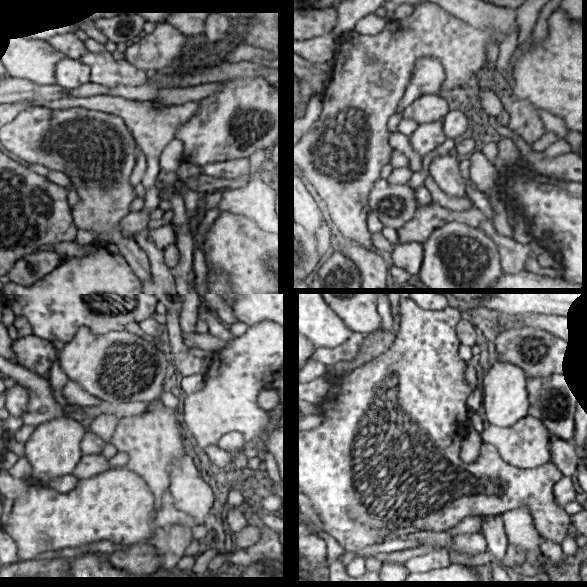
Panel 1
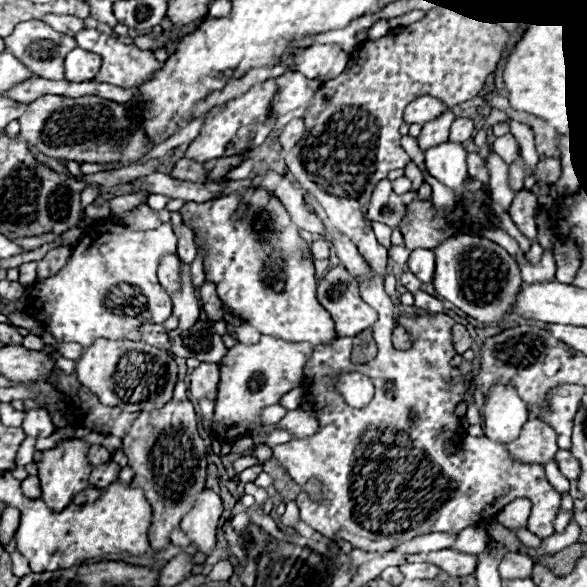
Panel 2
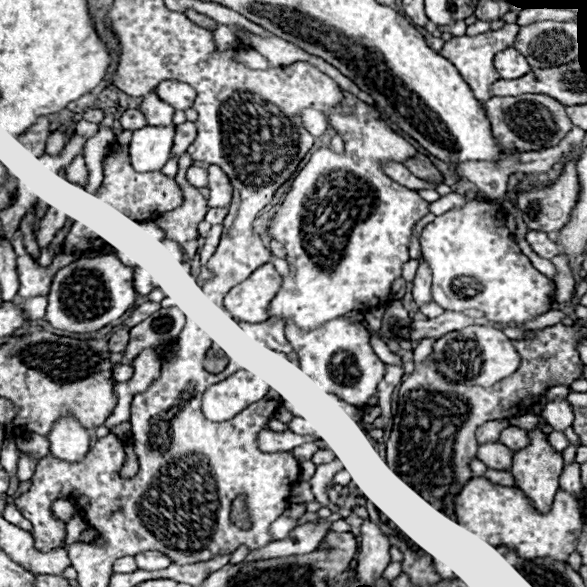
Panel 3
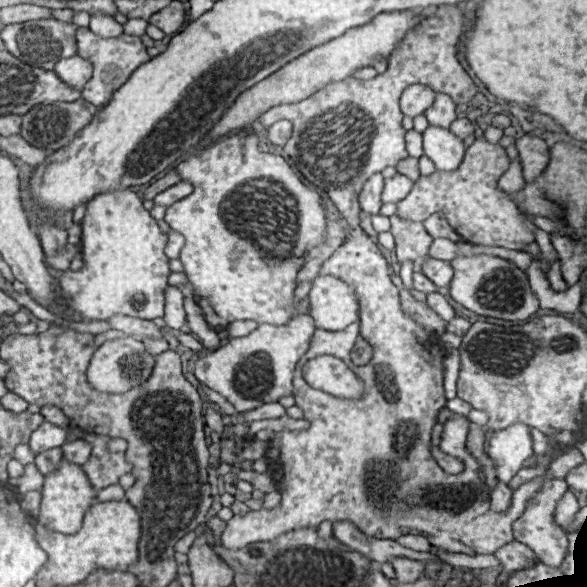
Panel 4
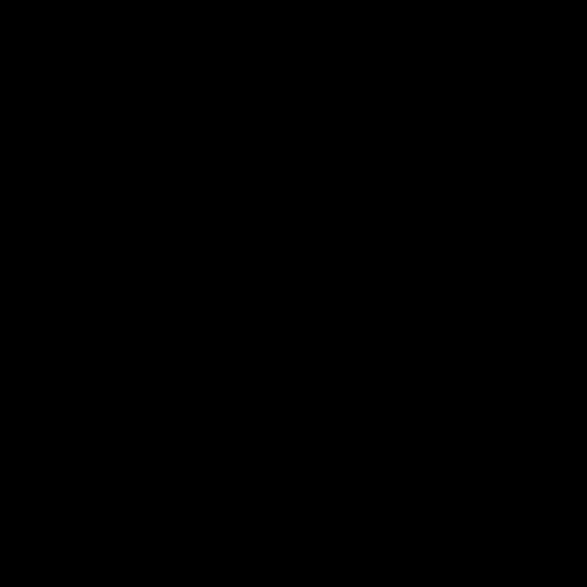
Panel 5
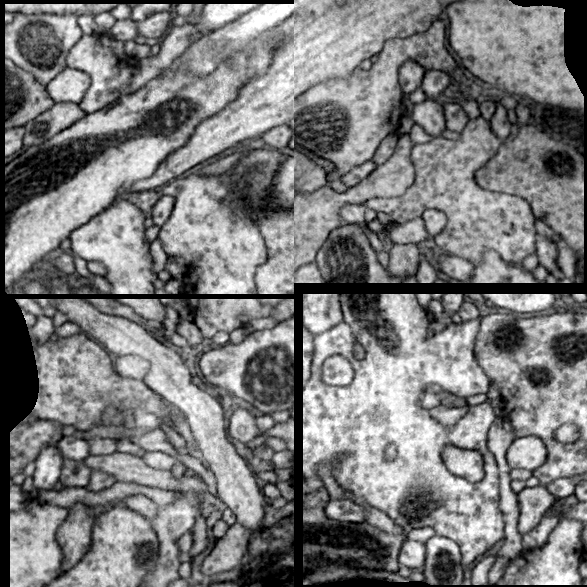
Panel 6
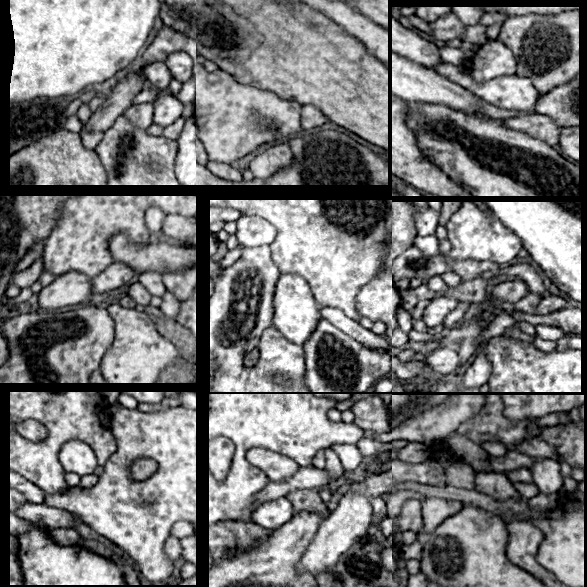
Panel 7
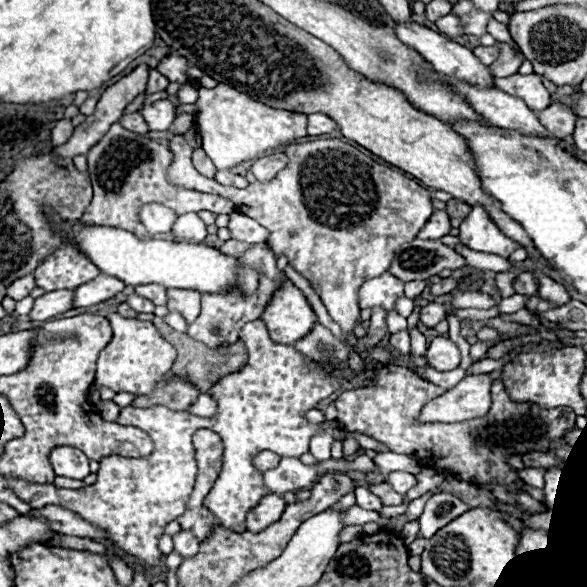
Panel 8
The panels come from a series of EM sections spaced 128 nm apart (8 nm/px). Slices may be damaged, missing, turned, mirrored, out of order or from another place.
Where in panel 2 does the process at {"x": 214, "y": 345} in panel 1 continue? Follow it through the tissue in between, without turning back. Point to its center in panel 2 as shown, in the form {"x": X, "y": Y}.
{"x": 204, "y": 344}

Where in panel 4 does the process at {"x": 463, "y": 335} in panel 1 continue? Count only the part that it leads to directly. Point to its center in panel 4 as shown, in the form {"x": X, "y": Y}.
{"x": 460, "y": 327}

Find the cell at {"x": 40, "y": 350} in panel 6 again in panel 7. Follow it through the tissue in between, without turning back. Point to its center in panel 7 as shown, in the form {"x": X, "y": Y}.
{"x": 529, "y": 383}

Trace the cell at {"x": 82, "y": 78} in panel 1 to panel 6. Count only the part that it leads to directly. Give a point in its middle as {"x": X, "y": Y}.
{"x": 71, "y": 85}

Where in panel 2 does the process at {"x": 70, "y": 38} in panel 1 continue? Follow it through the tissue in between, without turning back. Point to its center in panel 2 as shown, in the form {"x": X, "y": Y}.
{"x": 67, "y": 25}

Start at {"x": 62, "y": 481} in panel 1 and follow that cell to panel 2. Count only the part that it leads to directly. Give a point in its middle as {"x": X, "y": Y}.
{"x": 88, "y": 495}

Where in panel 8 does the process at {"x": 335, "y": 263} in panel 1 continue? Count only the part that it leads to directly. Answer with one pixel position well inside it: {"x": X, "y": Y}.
{"x": 289, "y": 317}

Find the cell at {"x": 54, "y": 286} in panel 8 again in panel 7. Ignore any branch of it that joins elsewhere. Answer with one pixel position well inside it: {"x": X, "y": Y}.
{"x": 140, "y": 169}

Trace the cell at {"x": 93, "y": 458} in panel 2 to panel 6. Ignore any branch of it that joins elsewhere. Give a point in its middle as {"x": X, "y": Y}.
{"x": 71, "y": 448}

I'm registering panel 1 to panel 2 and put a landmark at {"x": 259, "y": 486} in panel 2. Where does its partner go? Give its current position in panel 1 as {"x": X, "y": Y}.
{"x": 248, "y": 475}

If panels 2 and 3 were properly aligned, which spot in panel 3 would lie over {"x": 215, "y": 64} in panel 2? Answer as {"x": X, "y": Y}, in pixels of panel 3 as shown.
{"x": 379, "y": 55}

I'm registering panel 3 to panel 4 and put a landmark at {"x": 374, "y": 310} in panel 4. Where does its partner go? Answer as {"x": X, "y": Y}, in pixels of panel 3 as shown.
{"x": 221, "y": 300}

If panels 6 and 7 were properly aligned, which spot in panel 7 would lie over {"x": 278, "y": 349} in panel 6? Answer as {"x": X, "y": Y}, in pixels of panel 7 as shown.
{"x": 331, "y": 348}

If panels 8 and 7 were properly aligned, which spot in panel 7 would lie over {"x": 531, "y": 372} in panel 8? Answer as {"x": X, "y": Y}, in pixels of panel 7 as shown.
{"x": 524, "y": 377}

